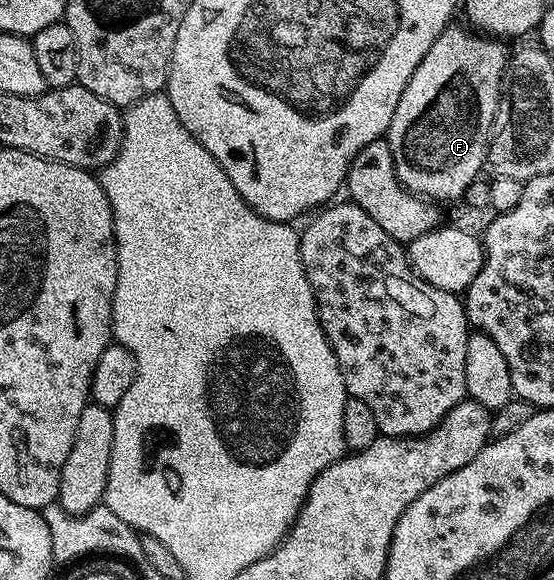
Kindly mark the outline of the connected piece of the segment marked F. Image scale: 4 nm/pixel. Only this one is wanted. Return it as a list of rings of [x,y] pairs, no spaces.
[[[444,29],[439,39],[431,43],[431,51],[427,51],[419,67],[415,67],[415,75],[411,75],[399,99],[399,107],[395,107],[387,134],[395,171],[403,188],[434,203],[460,202],[466,187],[478,180],[480,173],[477,172],[486,168],[489,134],[493,132],[493,117],[497,113],[497,100],[501,98],[501,79],[505,76],[507,52],[501,46],[504,44],[492,35],[473,41],[470,30],[465,29]]]

